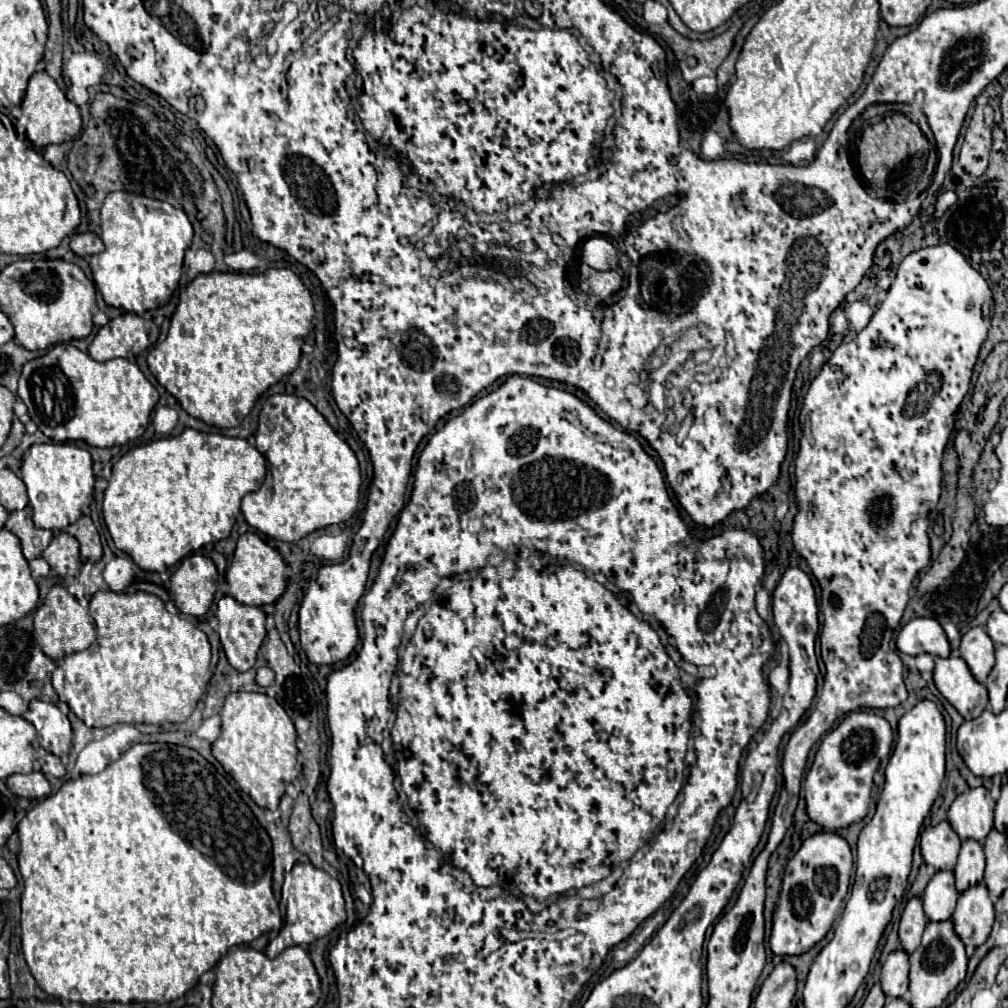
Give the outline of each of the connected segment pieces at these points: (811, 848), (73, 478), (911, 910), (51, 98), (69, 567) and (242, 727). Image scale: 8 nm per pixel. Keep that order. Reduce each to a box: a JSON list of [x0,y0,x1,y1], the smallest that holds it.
[[769,831,851,955],[21,443,95,531],[899,897,927,953],[21,71,81,147],[41,533,81,577],[213,693,300,811]]

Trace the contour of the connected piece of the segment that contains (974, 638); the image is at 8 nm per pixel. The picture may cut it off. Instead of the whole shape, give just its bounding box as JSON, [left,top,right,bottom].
[961,627,995,683]

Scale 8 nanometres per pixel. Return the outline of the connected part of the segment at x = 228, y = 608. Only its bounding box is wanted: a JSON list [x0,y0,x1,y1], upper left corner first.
[217,595,267,673]

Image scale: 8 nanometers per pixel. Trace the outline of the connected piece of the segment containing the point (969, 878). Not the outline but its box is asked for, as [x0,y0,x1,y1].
[955,839,985,891]

